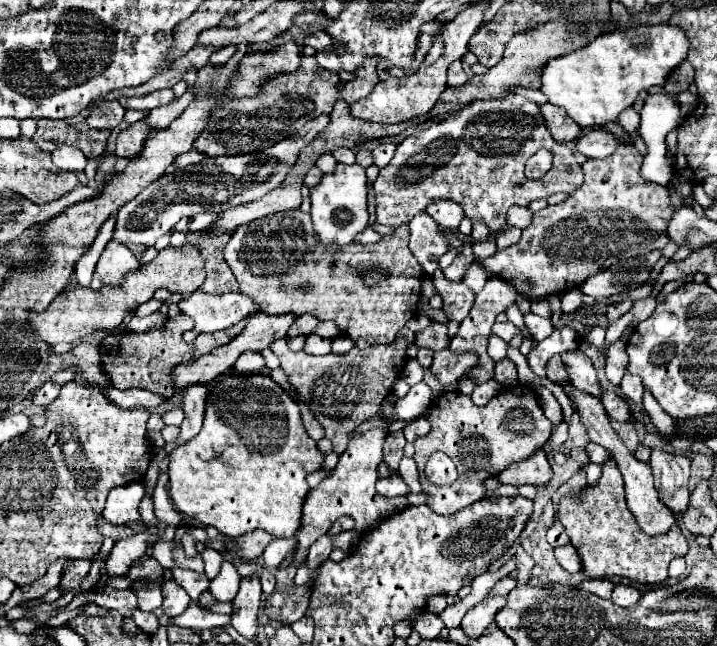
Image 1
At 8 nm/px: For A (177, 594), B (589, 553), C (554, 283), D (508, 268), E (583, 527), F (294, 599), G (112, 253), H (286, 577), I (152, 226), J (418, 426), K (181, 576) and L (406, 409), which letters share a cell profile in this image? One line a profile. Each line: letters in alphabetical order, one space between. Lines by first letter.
A
B E
C D
F H
G
I
J
K
L

